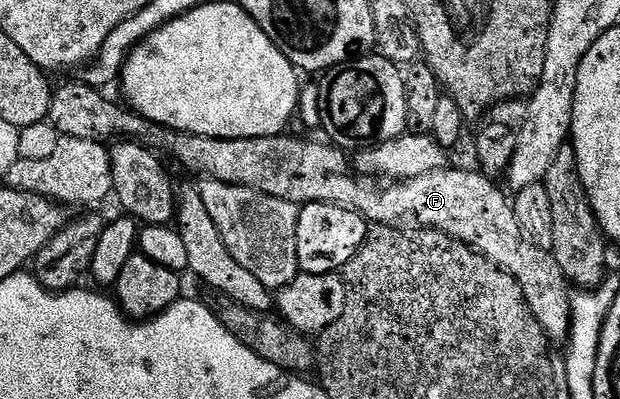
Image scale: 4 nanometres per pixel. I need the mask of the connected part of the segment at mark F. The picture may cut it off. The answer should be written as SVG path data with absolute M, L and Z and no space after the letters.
M82 80L68 82L65 86L55 87L50 112L47 121L58 128L58 132L65 138L80 140L135 140L153 151L165 150L178 165L192 174L214 182L226 182L231 186L245 186L251 190L259 190L266 196L281 198L287 202L307 204L309 202L330 202L335 206L350 208L358 212L370 224L395 226L397 228L427 228L441 230L446 236L464 242L471 250L477 250L486 260L502 268L514 280L518 280L518 288L522 288L526 304L530 304L530 312L534 312L534 320L542 326L542 332L548 337L549 343L567 343L571 332L572 294L570 283L564 277L558 260L551 250L544 250L534 244L522 232L522 224L518 224L516 207L513 199L508 198L495 186L493 179L479 169L451 170L445 168L434 172L422 172L422 176L405 178L403 180L377 180L367 174L357 173L345 151L327 141L307 142L304 138L215 138L214 136L198 136L181 130L169 130L166 126L159 126L136 113L131 108L125 108L119 101L107 102L101 91L95 86L88 86Z

